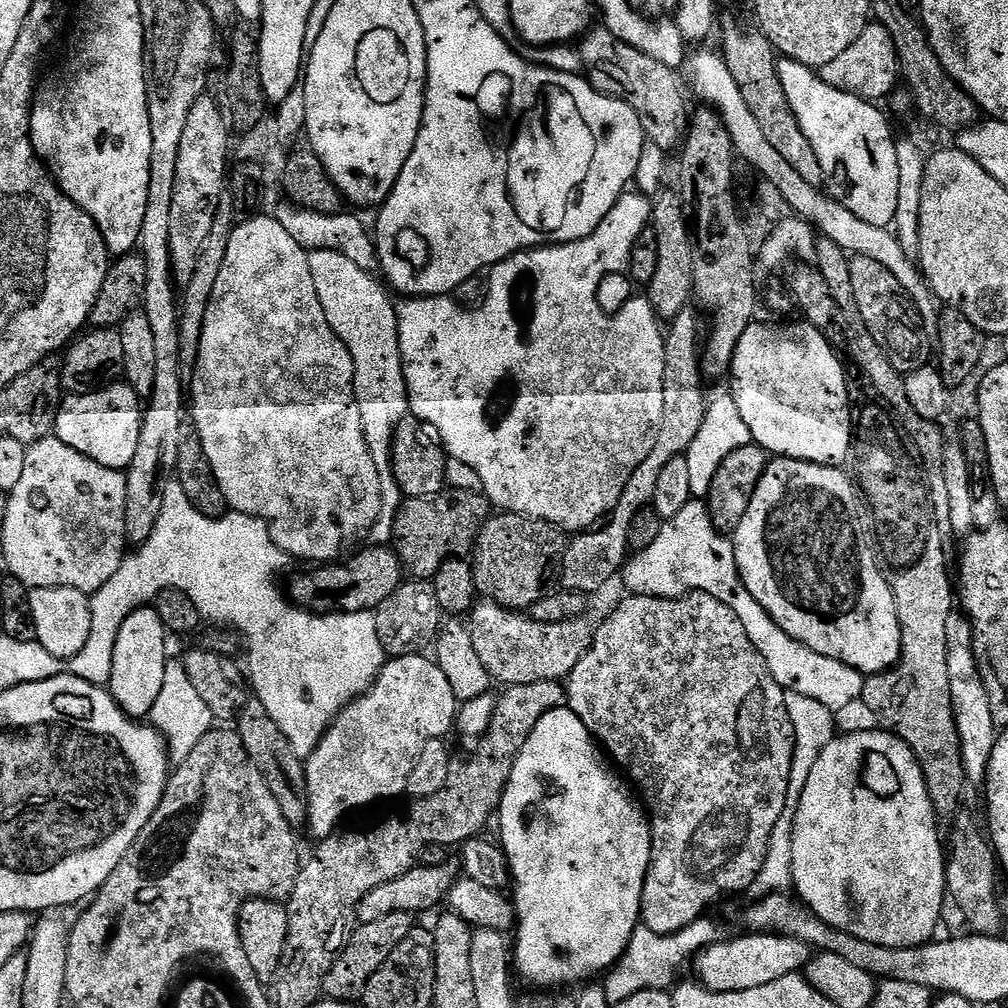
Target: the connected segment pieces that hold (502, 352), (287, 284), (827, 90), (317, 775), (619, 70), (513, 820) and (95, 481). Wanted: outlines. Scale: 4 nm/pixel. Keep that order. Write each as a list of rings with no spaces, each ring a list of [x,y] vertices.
[[[625,191],[610,210],[608,217],[600,223],[598,230],[591,232],[586,239],[575,240],[572,244],[533,248],[497,264],[487,277],[488,297],[477,312],[467,312],[466,309],[459,308],[452,298],[438,296],[404,298],[396,304],[398,342],[411,415],[437,431],[444,452],[453,461],[456,459],[458,463],[465,464],[480,479],[479,487],[483,495],[488,497],[489,505],[496,507],[497,504],[501,513],[526,516],[530,520],[545,520],[547,524],[552,524],[568,534],[595,529],[618,506],[626,490],[626,482],[630,482],[634,470],[638,470],[638,466],[642,466],[642,462],[650,458],[650,450],[654,450],[658,442],[658,434],[662,430],[666,374],[666,336],[662,328],[660,332],[661,321],[647,298],[633,298],[616,316],[607,316],[599,308],[596,297],[599,284],[607,275],[623,273],[627,269],[630,254],[638,238],[652,223],[652,205],[653,201],[640,192]]]
[[[275,215],[256,216],[253,220],[241,219],[230,234],[226,260],[219,271],[218,282],[214,285],[211,302],[206,310],[205,324],[202,326],[201,350],[198,354],[196,372],[190,387],[190,420],[196,423],[195,435],[200,437],[202,450],[222,486],[229,509],[265,520],[276,543],[290,558],[313,560],[316,566],[341,559],[347,544],[355,542],[359,536],[367,537],[380,520],[384,508],[384,491],[380,485],[380,471],[370,454],[366,434],[362,430],[362,410],[358,410],[354,390],[354,358],[350,350],[334,334],[330,322],[326,322],[326,310],[318,302],[318,290],[314,290],[314,278],[310,278],[308,249],[298,246],[286,229],[279,224]]]
[[[784,58],[776,69],[790,110],[794,110],[802,134],[810,138],[810,146],[814,146],[814,154],[818,154],[827,194],[844,204],[850,214],[862,218],[862,222],[889,227],[898,210],[898,154],[887,118],[876,109],[879,107],[875,103],[826,86],[826,82],[804,64]]]
[[[417,654],[415,656],[398,656],[389,659],[381,668],[379,676],[376,678],[376,683],[356,700],[355,703],[349,704],[347,708],[337,717],[336,723],[329,728],[327,735],[321,740],[318,747],[312,756],[309,756],[306,761],[306,771],[308,774],[308,819],[307,827],[312,827],[312,832],[316,838],[327,838],[341,827],[340,819],[343,816],[348,816],[351,812],[356,812],[359,808],[364,808],[367,804],[376,804],[379,800],[392,800],[395,796],[404,796],[408,790],[410,782],[410,774],[414,774],[414,766],[418,766],[418,758],[422,758],[422,750],[426,750],[426,746],[430,746],[430,742],[435,740],[444,740],[447,737],[447,732],[453,730],[457,723],[458,701],[454,691],[450,688],[450,682],[446,680],[439,665],[435,659],[429,658],[427,655]]]
[[[603,26],[593,27],[584,36],[579,41],[578,51],[584,63],[583,75],[588,83],[597,92],[601,92],[602,95],[626,102],[626,106],[630,106],[630,110],[638,113],[644,127],[645,137],[649,141],[653,142],[655,146],[660,146],[667,154],[672,152],[671,148],[679,149],[683,145],[690,127],[690,112],[684,109],[688,104],[687,98],[684,97],[686,84],[685,81],[684,84],[680,81],[679,75],[681,73],[677,69],[650,58],[650,54],[642,54],[642,50],[634,50],[634,46],[623,44],[622,41],[614,38],[614,34],[610,34],[608,29]]]
[[[567,706],[555,708],[540,719],[538,726],[534,726],[526,746],[522,746],[520,756],[514,762],[510,782],[506,786],[504,797],[500,799],[498,809],[500,837],[498,837],[498,843],[504,849],[504,857],[508,859],[511,887],[513,889],[516,887],[514,903],[517,925],[514,929],[514,968],[519,979],[521,976],[526,983],[533,984],[536,987],[533,989],[536,990],[568,990],[571,984],[581,983],[580,985],[583,985],[585,982],[595,981],[597,979],[595,976],[603,977],[623,958],[631,936],[637,925],[641,923],[642,894],[644,893],[644,883],[648,877],[648,867],[652,861],[652,825],[641,801],[634,795],[633,789],[623,779],[620,781],[608,769],[607,763],[609,764],[609,761],[606,759],[605,753],[598,747],[596,737],[578,718],[578,714],[574,714]]]
[[[55,434],[38,441],[37,444],[31,445],[28,448],[26,471],[22,474],[22,482],[18,482],[15,491],[8,497],[6,526],[2,530],[2,536],[4,536],[4,560],[8,563],[9,570],[12,571],[9,573],[15,579],[21,580],[30,590],[34,588],[73,588],[79,592],[91,594],[102,586],[106,586],[106,582],[110,582],[110,578],[114,578],[114,574],[118,574],[118,570],[124,565],[126,559],[124,548],[127,549],[129,547],[128,535],[126,534],[127,497],[128,477],[121,469],[98,466],[98,462],[78,454],[78,450],[70,450],[70,446],[66,446],[66,442],[62,442]]]

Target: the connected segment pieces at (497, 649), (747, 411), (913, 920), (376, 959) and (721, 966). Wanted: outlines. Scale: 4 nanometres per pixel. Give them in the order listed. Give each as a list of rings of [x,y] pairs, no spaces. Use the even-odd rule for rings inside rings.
[[[491,602],[479,603],[470,616],[476,653],[493,681],[505,687],[538,681],[563,681],[592,649],[595,633],[585,619],[539,623],[532,617]]]
[[[753,322],[738,341],[732,359],[730,395],[742,414],[742,422],[750,426],[752,443],[776,458],[805,460],[811,464],[840,466],[852,450],[852,405],[848,403],[846,371],[841,357],[818,330],[807,322],[800,324],[760,324]]]
[[[887,730],[837,735],[836,739],[830,742],[830,746],[826,746],[826,750],[822,750],[822,754],[818,754],[818,762],[814,762],[814,766],[806,778],[806,790],[802,790],[802,798],[794,809],[793,816],[796,817],[793,818],[792,829],[790,829],[794,842],[792,888],[804,907],[810,909],[818,918],[822,918],[822,922],[826,922],[854,938],[874,942],[874,946],[920,948],[933,939],[935,928],[942,922],[940,911],[944,908],[944,902],[946,904],[946,848],[944,844],[940,845],[939,826],[941,827],[941,825],[938,823],[938,817],[932,805],[932,795],[926,790],[926,778],[922,774],[918,758],[914,758],[914,750],[910,750],[910,746],[906,746],[906,742],[902,742],[902,738],[892,735]]]
[[[399,912],[390,914],[378,922],[360,924],[351,933],[350,939],[344,945],[343,952],[336,957],[330,974],[326,974],[323,995],[330,1000],[347,1002],[347,1000],[363,1001],[364,991],[374,978],[376,971],[390,958],[392,951],[412,933],[414,927],[414,916],[410,912]]]
[[[750,934],[730,944],[719,942],[707,947],[695,957],[695,979],[710,992],[745,992],[758,990],[758,986],[770,986],[778,978],[795,976],[807,969],[808,961],[813,959],[813,949],[808,945],[779,934]]]

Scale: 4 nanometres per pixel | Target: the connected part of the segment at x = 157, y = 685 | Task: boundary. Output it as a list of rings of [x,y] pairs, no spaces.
[[[145,606],[134,610],[122,622],[118,630],[118,642],[114,642],[114,666],[107,682],[116,704],[129,718],[151,717],[154,702],[162,694],[162,682],[166,678],[168,661],[168,627],[158,618],[155,607]]]

